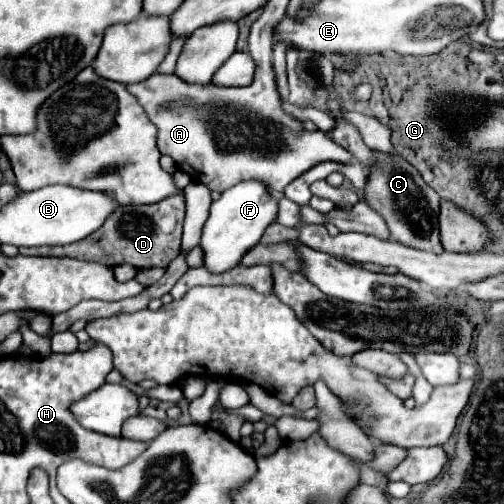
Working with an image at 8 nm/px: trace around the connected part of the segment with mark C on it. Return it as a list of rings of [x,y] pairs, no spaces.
[[[378,157],[380,167],[372,169],[368,187],[366,187],[366,199],[372,209],[376,209],[384,221],[388,223],[390,229],[390,239],[422,249],[422,251],[432,251],[432,253],[442,253],[440,237],[438,237],[438,203],[440,197],[438,193],[426,185],[422,175],[414,165],[410,165],[402,157]]]

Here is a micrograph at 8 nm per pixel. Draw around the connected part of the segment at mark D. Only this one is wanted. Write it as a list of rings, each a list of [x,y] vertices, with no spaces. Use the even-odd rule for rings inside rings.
[[[176,193],[170,195],[158,203],[152,205],[122,205],[114,213],[108,215],[104,225],[88,235],[86,239],[78,243],[70,243],[64,247],[22,247],[20,253],[24,255],[56,255],[56,257],[78,257],[86,261],[98,261],[102,265],[132,265],[136,269],[150,269],[150,267],[162,267],[166,269],[174,257],[180,255],[180,231],[182,231],[182,219],[184,219],[184,195]],[[166,215],[174,217],[172,231],[162,229],[162,221]]]

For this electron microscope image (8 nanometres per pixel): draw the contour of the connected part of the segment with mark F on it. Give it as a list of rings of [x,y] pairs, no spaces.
[[[242,181],[230,189],[226,189],[220,199],[212,201],[210,215],[202,227],[200,249],[204,253],[204,267],[210,273],[224,273],[230,267],[240,265],[240,259],[260,243],[266,227],[276,219],[278,203],[266,191],[264,183],[258,181]]]

